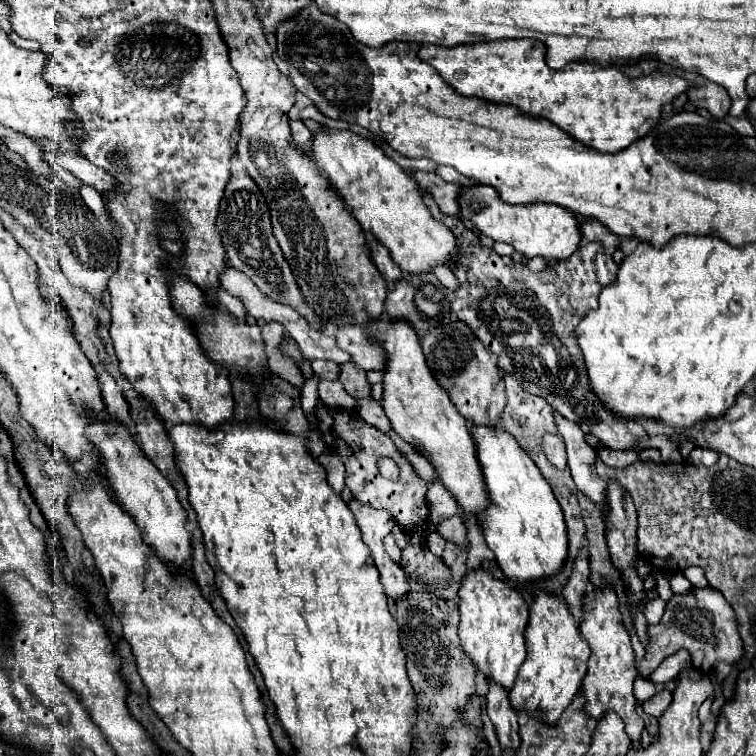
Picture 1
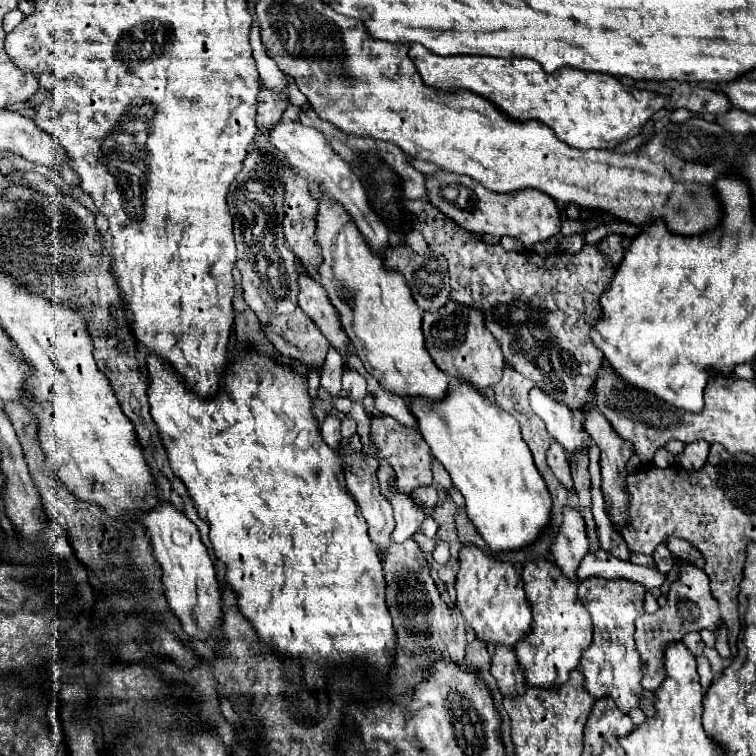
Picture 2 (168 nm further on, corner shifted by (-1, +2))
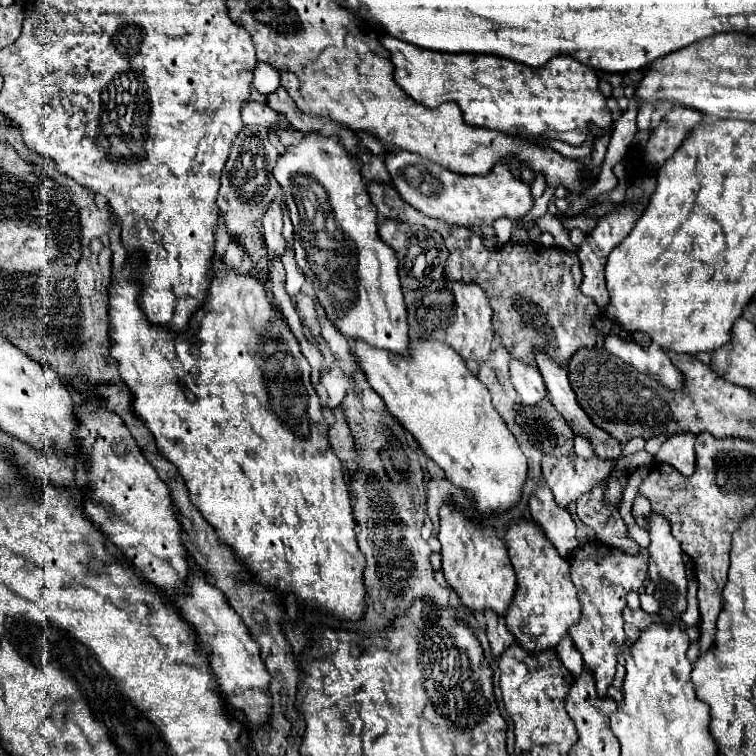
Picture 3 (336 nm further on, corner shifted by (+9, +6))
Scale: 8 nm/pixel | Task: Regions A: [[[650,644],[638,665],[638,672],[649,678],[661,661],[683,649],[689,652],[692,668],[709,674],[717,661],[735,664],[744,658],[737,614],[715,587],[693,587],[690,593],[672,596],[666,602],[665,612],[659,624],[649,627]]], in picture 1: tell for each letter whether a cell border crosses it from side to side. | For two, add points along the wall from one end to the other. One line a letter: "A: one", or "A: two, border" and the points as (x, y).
A: one

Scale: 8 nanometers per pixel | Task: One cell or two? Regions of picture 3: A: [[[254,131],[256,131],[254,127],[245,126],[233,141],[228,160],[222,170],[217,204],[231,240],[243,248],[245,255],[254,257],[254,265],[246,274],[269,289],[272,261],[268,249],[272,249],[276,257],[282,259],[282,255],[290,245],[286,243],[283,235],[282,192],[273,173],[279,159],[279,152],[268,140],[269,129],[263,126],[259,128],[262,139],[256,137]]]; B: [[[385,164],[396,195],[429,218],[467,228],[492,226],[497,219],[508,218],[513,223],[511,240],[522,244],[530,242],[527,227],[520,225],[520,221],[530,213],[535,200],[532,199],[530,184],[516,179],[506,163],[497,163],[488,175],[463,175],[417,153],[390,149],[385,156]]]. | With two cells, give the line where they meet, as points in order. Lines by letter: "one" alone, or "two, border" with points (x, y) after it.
A: two, border (281, 195), (279, 194), (271, 202), (260, 218), (263, 239), (267, 249)
B: one

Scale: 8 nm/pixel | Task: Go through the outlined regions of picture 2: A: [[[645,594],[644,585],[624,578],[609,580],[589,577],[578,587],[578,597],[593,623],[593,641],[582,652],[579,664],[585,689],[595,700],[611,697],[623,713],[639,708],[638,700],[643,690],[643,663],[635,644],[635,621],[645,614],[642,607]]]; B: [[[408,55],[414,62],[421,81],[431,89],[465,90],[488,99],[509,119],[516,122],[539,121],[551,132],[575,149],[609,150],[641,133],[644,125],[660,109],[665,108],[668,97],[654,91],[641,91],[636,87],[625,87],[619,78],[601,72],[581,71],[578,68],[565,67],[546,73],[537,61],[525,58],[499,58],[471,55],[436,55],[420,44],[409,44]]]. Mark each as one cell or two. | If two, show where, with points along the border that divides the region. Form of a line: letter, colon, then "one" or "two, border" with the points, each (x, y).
A: one
B: one

